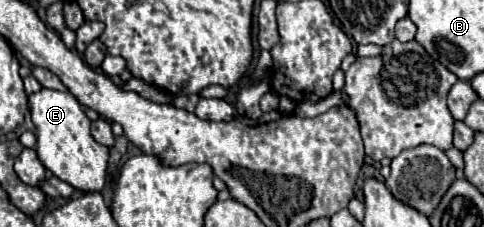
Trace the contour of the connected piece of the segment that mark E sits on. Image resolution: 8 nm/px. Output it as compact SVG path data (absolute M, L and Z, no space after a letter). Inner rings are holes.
M46 90L28 94L32 122L36 126L36 152L42 164L60 180L66 180L76 190L102 190L106 180L108 148L102 148L90 136L90 118L70 92Z

